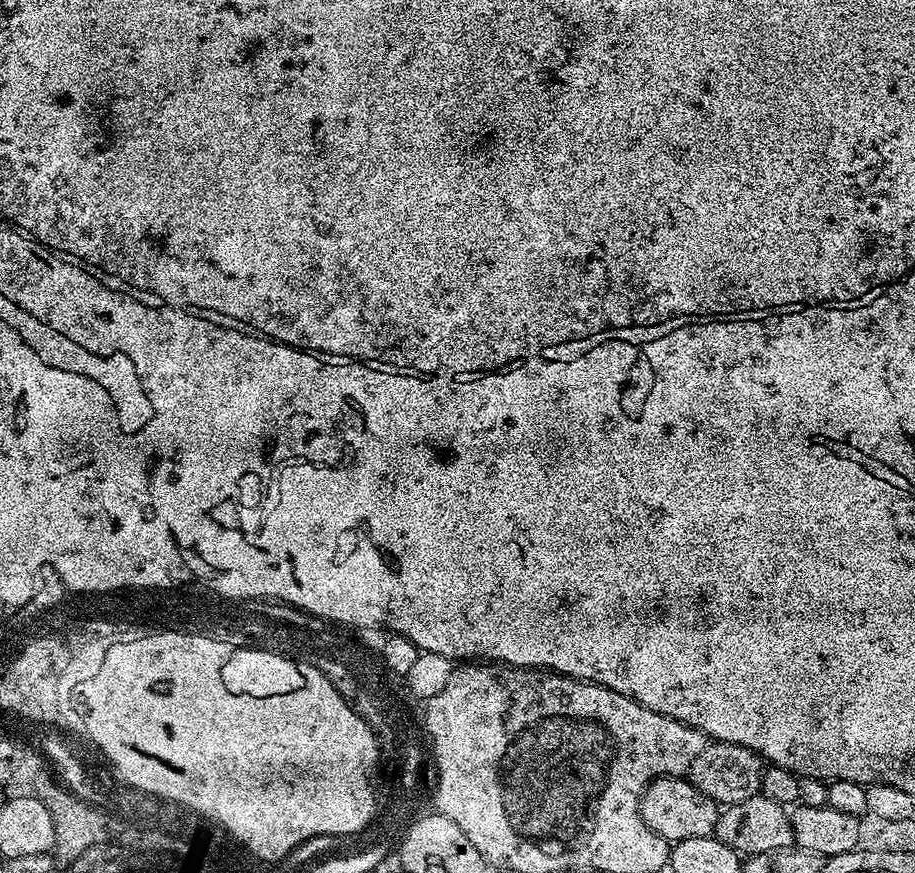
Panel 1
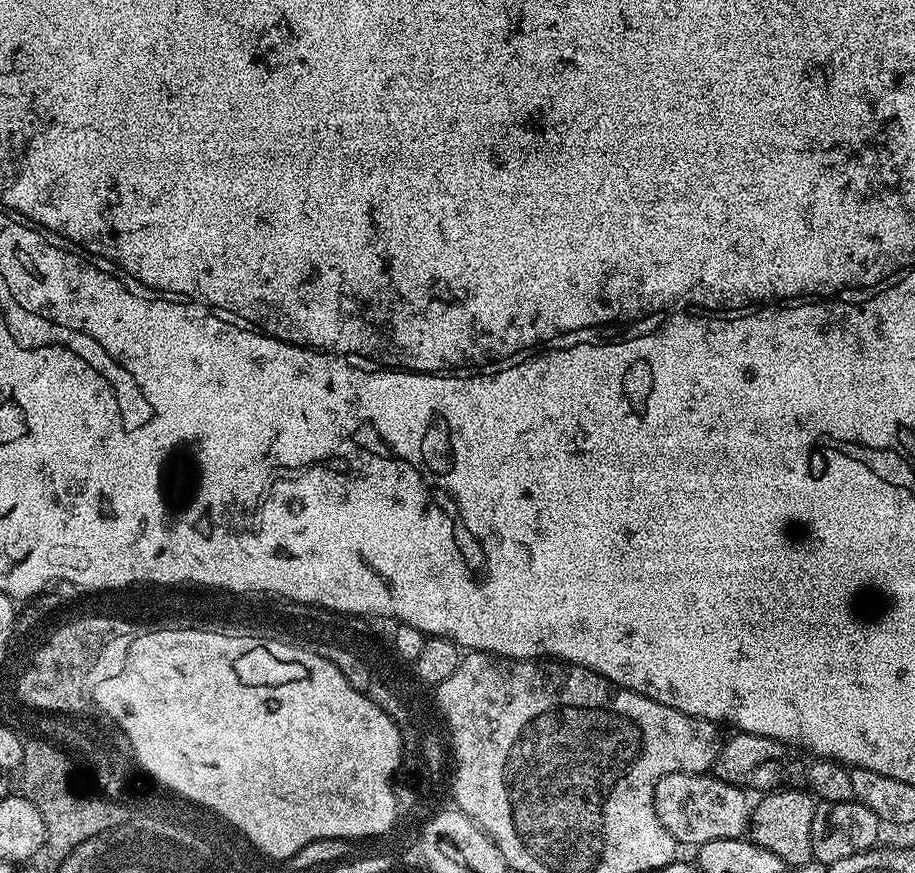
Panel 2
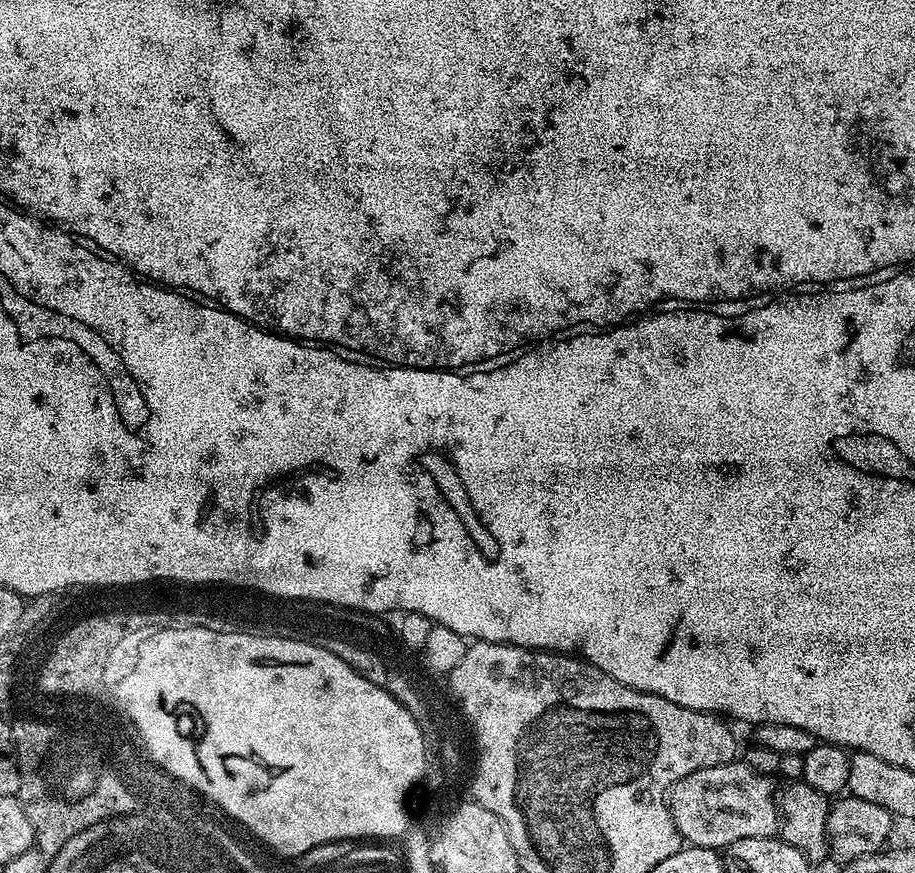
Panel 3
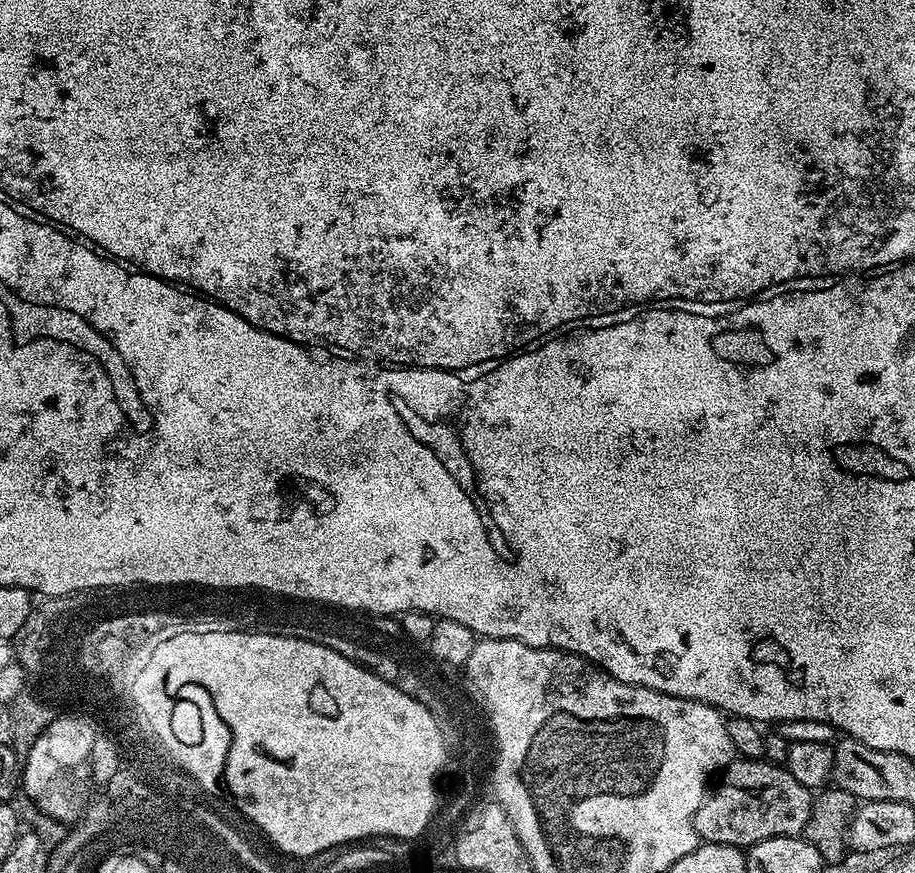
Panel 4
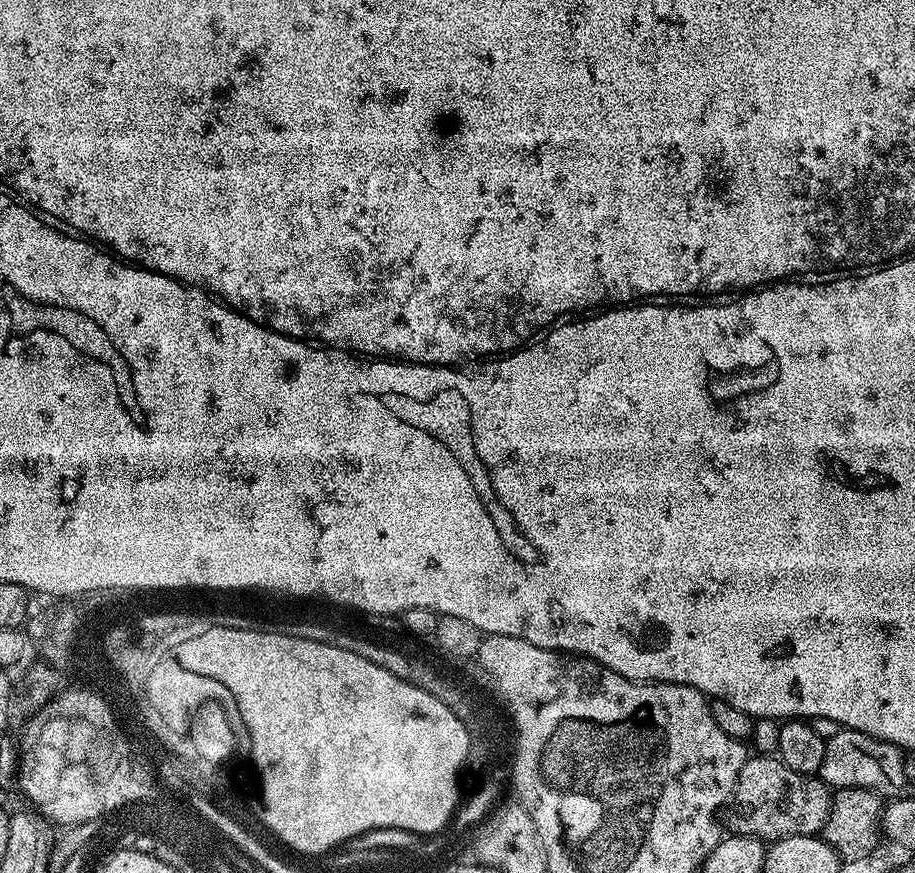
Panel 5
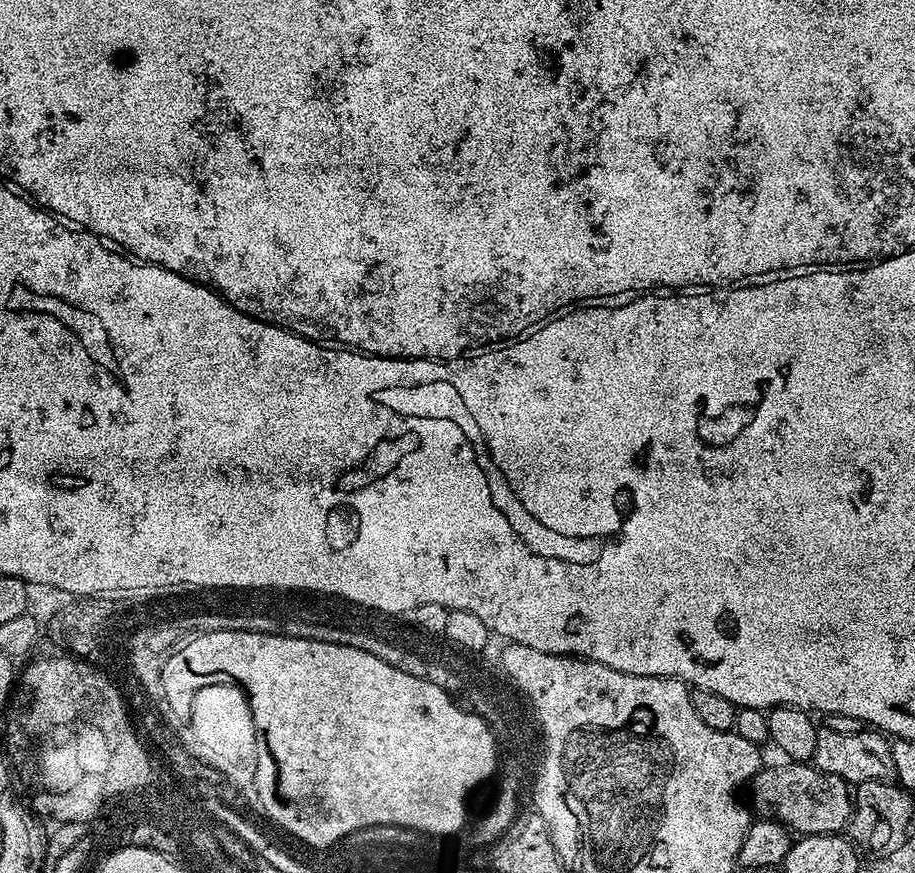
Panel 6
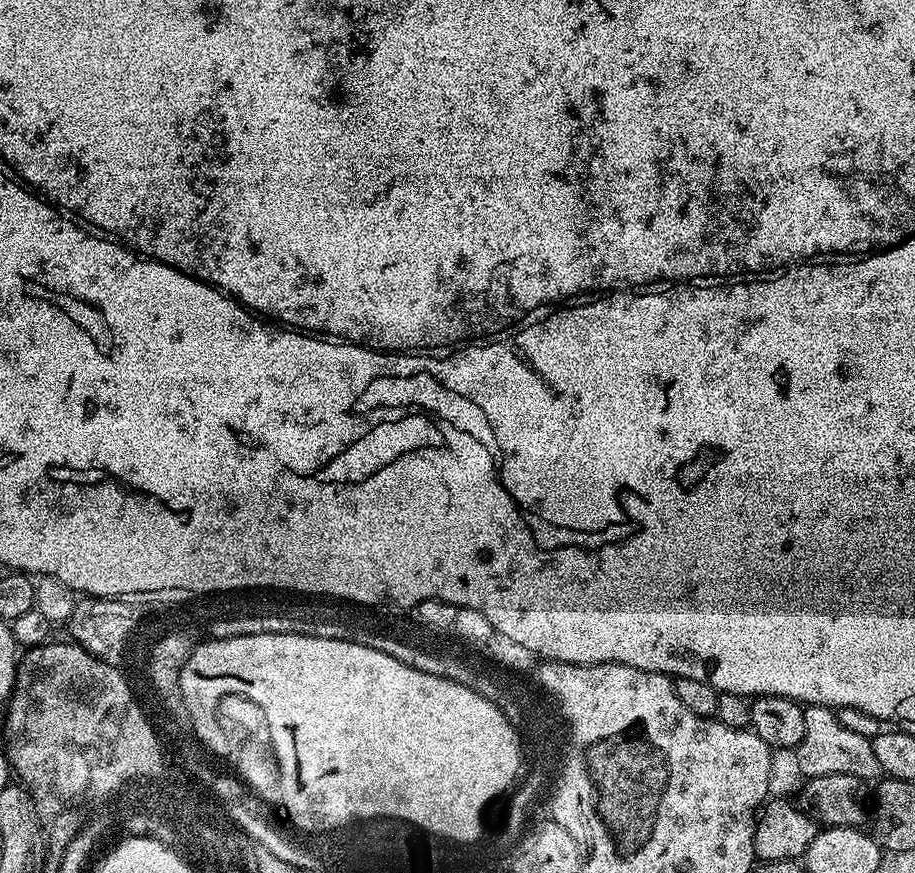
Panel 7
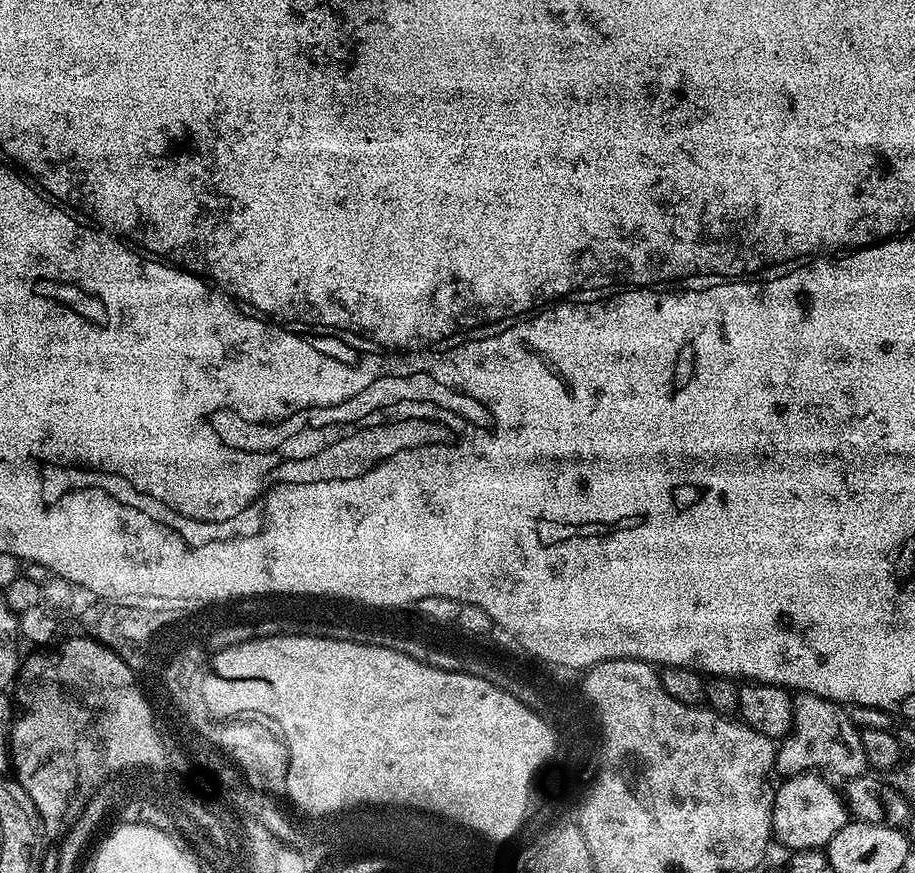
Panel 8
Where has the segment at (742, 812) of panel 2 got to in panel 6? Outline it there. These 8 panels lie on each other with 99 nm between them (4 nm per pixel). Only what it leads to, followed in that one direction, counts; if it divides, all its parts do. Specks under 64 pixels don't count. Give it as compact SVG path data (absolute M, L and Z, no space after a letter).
M792 762L787 766L789 768L764 766L752 777L751 807L763 819L776 820L800 836L834 836L843 833L852 817L854 792L848 781L829 772L819 772L808 762Z

